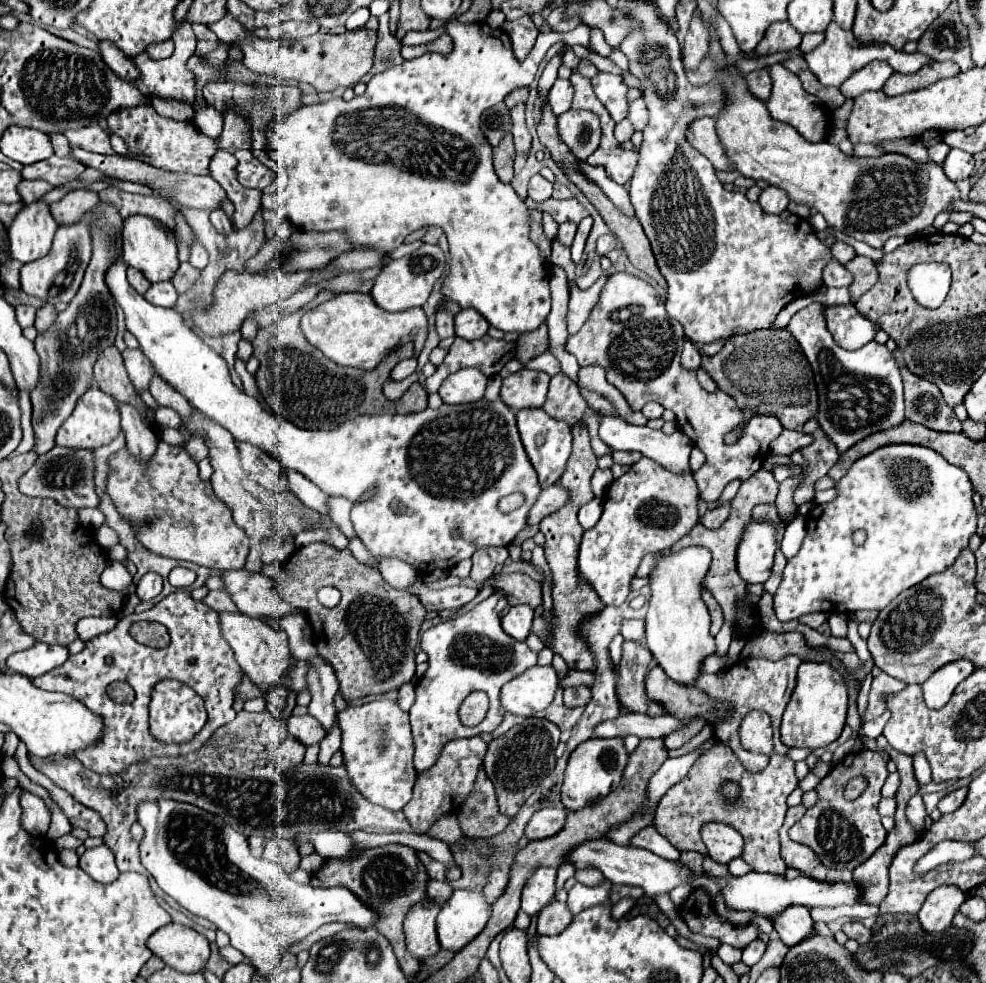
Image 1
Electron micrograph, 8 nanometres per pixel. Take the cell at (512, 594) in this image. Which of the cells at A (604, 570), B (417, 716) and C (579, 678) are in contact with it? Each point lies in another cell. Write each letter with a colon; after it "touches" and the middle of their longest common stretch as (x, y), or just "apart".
A: apart
B: touches (503, 595)
C: apart

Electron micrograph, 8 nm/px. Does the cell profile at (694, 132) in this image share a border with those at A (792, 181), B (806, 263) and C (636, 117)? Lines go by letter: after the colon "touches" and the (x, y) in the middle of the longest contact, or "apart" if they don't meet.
A: touches (723, 145)
B: touches (696, 148)
C: apart

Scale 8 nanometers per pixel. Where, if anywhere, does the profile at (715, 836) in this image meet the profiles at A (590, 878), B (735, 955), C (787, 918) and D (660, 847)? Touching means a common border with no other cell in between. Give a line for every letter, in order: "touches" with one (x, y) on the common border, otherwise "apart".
A: apart
B: apart
C: apart
D: apart

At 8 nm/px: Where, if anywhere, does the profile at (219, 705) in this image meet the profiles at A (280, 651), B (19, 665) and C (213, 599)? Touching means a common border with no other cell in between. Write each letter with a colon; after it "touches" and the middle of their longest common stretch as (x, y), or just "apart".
A: touches (229, 645)
B: touches (51, 670)
C: touches (210, 607)

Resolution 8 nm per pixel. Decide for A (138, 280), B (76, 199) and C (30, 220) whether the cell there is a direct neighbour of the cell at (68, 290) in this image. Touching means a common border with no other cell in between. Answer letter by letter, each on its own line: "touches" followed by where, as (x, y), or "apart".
A: apart
B: touches (72, 223)
C: touches (49, 249)

